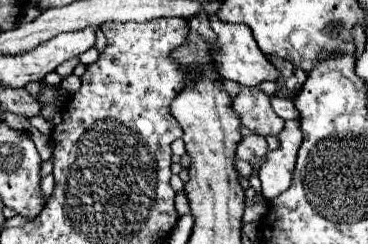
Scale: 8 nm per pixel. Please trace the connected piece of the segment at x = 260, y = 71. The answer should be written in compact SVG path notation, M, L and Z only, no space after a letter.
M214 17L214 19L210 19L210 27L216 33L214 45L218 47L212 53L212 57L214 57L214 63L216 63L216 71L222 79L232 79L232 81L238 81L240 85L250 85L250 87L254 87L262 81L276 81L278 79L280 73L274 69L274 65L268 61L268 57L258 49L248 25L226 23L226 21L220 21L220 19Z

